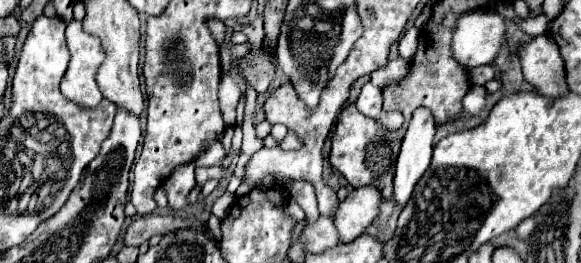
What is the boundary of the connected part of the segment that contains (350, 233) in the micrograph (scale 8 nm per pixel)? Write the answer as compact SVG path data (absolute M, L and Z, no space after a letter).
M352 188L344 202L338 204L334 212L334 224L338 230L338 238L342 242L352 242L372 224L378 216L382 204L382 196L376 188Z

